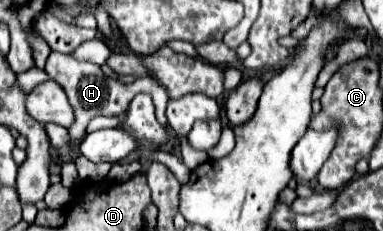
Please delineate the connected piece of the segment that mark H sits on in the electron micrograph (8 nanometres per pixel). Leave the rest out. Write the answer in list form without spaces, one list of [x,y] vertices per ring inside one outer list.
[[[51,52],[49,54],[47,64],[45,64],[45,72],[47,72],[47,76],[51,80],[55,80],[57,84],[63,86],[63,90],[65,90],[65,94],[69,98],[69,104],[71,104],[71,108],[75,112],[75,122],[69,126],[71,150],[73,152],[77,152],[79,140],[85,136],[85,128],[87,128],[87,124],[89,124],[91,118],[95,118],[95,116],[119,116],[119,114],[123,114],[129,98],[133,98],[133,94],[139,94],[139,92],[149,92],[153,96],[155,106],[159,106],[157,118],[161,118],[159,122],[165,122],[165,108],[161,108],[161,106],[169,102],[169,94],[167,94],[167,90],[157,80],[137,78],[131,84],[123,84],[117,78],[105,76],[103,70],[97,64],[79,62],[71,54],[61,54],[61,52]]]

